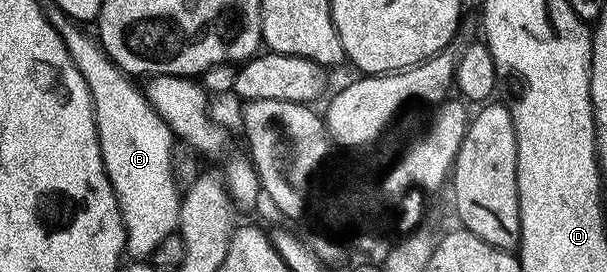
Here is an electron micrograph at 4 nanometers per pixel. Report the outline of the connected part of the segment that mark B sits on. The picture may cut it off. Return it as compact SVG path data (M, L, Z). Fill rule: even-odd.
M62 16L54 22L56 32L64 40L68 48L68 56L80 68L84 80L92 96L94 115L98 121L98 139L100 140L101 158L104 160L105 170L110 177L113 191L116 192L120 204L122 219L125 222L126 248L128 255L132 250L149 250L154 254L159 245L179 227L179 212L181 210L181 191L174 179L172 156L174 151L174 137L170 125L161 120L152 119L150 103L146 101L145 93L133 86L131 79L123 74L115 62L110 61L106 51L102 49L97 37L85 34L81 25Z

